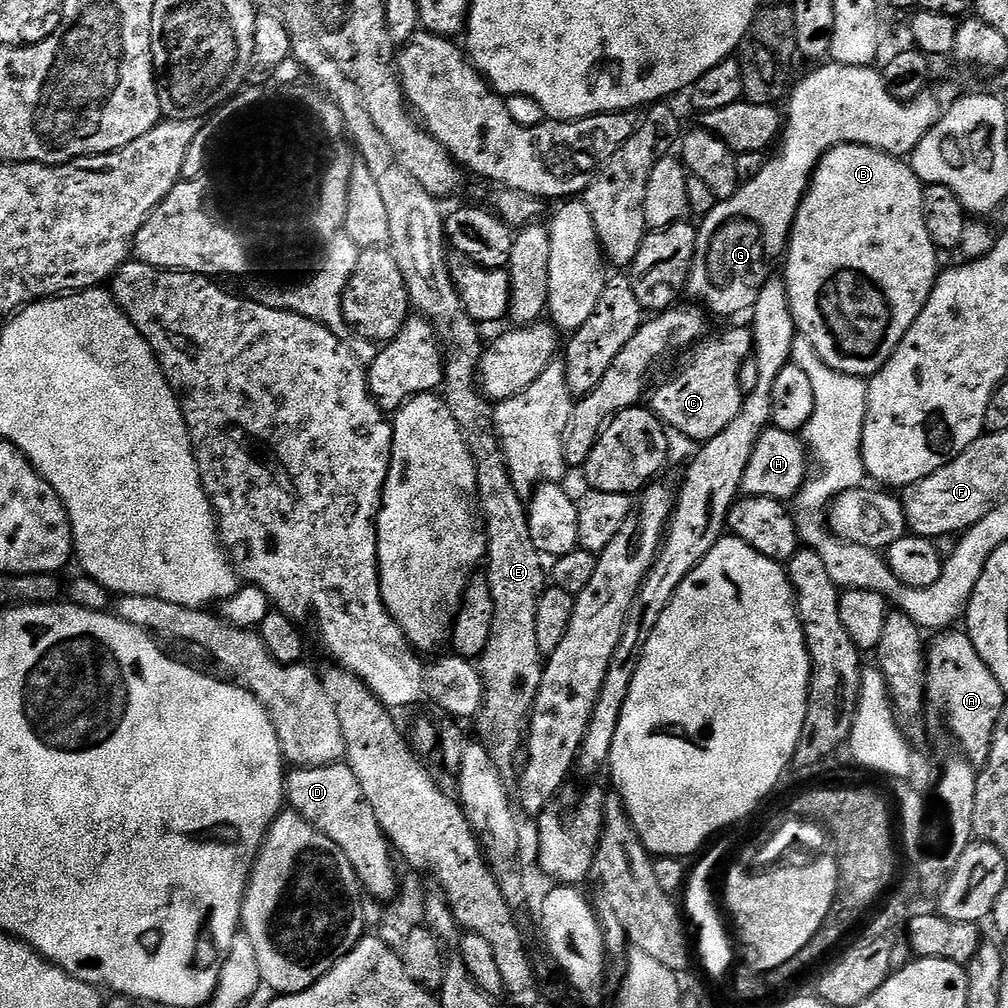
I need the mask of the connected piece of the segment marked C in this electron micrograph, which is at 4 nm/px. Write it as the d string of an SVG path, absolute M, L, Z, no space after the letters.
M748 326L732 328L713 340L705 339L691 353L692 361L669 384L660 384L653 392L651 389L652 411L673 433L681 432L695 442L722 434L722 430L726 430L726 426L738 418L738 410L746 395L740 388L742 362L746 362L753 352L752 329Z

